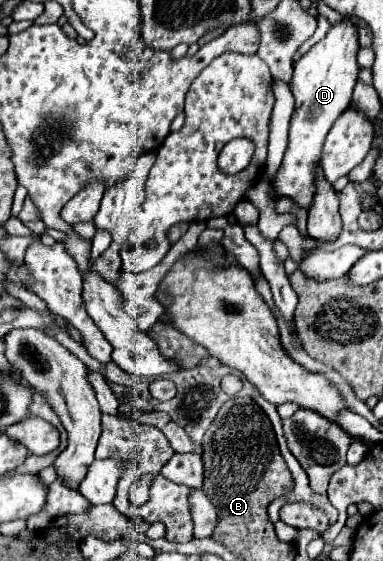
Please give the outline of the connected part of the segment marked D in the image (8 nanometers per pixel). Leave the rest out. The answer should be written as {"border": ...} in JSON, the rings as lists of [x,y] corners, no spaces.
{"border":[[[344,17],[330,27],[322,41],[318,41],[302,59],[296,61],[294,77],[290,83],[296,99],[296,109],[290,121],[288,149],[282,167],[272,181],[276,197],[290,195],[298,205],[308,209],[314,193],[314,169],[320,161],[324,139],[334,121],[348,109],[352,99],[352,91],[360,71],[356,61],[358,49],[358,25]]]}

